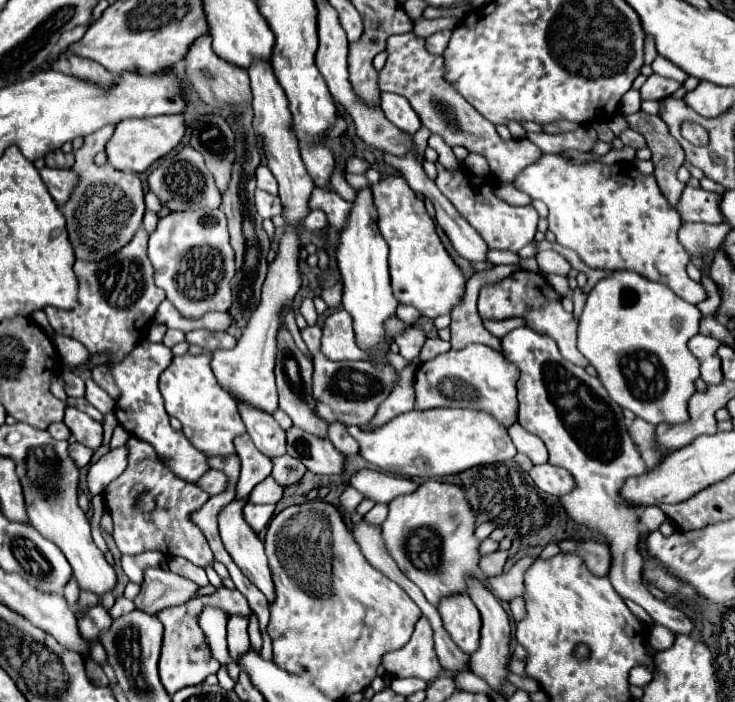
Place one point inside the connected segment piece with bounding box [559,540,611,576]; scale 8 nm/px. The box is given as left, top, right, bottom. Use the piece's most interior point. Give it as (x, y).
(596, 555)

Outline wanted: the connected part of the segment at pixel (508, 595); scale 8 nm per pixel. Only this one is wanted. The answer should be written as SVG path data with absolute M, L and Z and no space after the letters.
M523 558L519 560L511 570L507 570L501 576L493 576L493 578L485 578L485 584L489 584L489 590L501 600L501 602L509 602L513 598L517 598L523 592L523 570L527 570L527 566L533 562L533 558Z

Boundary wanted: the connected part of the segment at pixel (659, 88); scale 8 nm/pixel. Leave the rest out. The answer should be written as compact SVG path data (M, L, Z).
M651 74L641 88L641 98L643 100L661 100L672 95L681 86L682 84L673 79Z

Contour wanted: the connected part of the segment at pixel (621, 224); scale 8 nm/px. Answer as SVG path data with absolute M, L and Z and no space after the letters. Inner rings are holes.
M543 154L537 162L519 172L513 186L529 194L531 200L541 200L547 204L549 232L555 234L557 244L575 250L581 262L585 262L589 268L611 270L611 272L635 270L637 274L645 274L645 278L651 278L653 282L669 286L679 298L691 304L705 300L703 286L693 282L685 272L689 254L677 240L677 232L681 228L681 216L669 204L665 204L665 196L661 194L655 178L637 172L633 164L619 162L603 166L603 162L575 162L563 154Z

